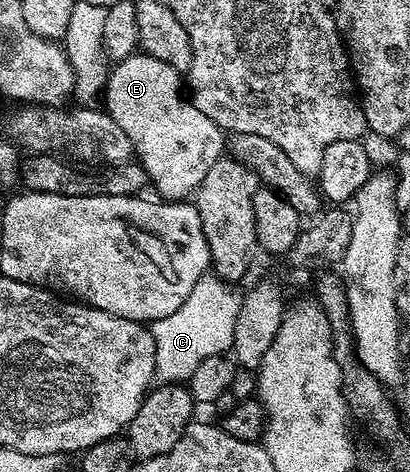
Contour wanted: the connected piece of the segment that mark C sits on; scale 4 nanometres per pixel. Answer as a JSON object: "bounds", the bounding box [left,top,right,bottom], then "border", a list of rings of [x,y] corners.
{"bounds":[151,274,242,384],"border":[[[206,274],[199,282],[195,282],[195,288],[175,310],[175,314],[167,314],[167,318],[159,318],[152,321],[151,331],[155,338],[155,377],[162,384],[179,384],[187,382],[191,374],[199,367],[203,358],[226,355],[233,347],[235,338],[235,320],[239,315],[242,293],[236,292],[232,283],[220,280],[215,274]]]}

